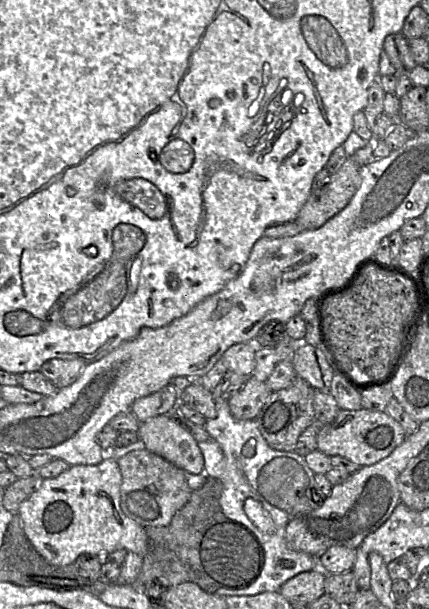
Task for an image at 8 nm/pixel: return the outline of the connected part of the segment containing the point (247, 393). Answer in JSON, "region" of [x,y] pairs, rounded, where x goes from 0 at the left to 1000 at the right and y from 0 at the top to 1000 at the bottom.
{"region":[[[592,617],[578,619],[566,635],[531,655],[543,685],[552,690],[592,690],[629,644],[620,627]]]}

